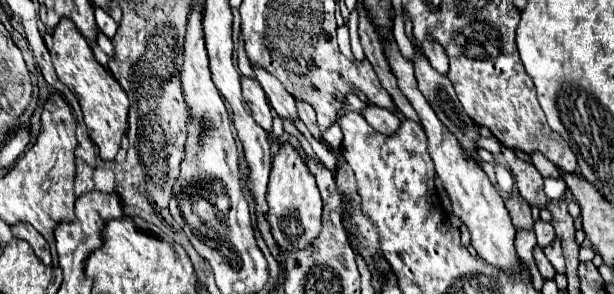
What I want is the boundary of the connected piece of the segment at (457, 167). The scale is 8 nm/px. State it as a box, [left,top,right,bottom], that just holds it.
[384,34,520,274]

